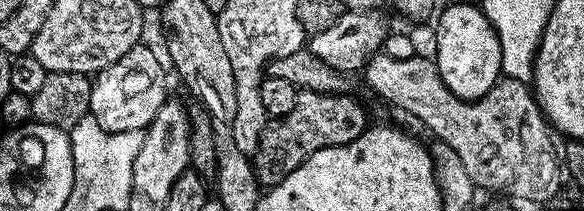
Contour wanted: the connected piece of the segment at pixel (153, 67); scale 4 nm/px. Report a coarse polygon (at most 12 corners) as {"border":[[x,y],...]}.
{"border":[[139,43],[93,78],[89,116],[137,133],[167,100],[166,73]]}

